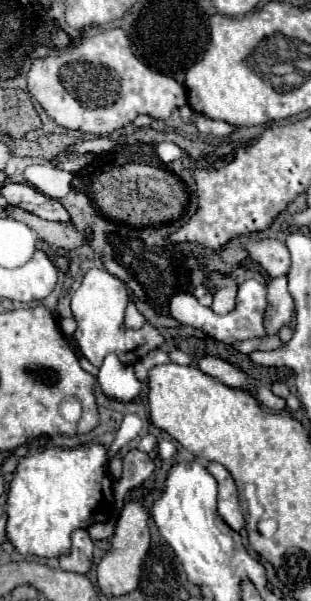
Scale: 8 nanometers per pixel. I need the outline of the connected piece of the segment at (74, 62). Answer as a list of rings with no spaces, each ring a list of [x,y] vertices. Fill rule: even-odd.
[[[122,28],[90,36],[80,44],[68,46],[58,56],[34,59],[27,74],[27,90],[56,124],[98,136],[108,136],[128,126],[138,114],[164,120],[176,108],[188,104],[186,92],[174,78],[150,70],[132,54],[130,40]]]

